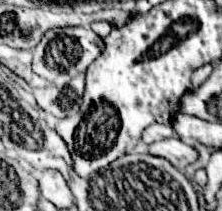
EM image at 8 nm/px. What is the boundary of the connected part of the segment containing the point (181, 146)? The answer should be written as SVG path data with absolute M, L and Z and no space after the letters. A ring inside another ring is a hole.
M166 138L166 140L154 142L148 146L148 152L170 160L180 172L184 172L184 168L198 158L198 150L180 138Z

